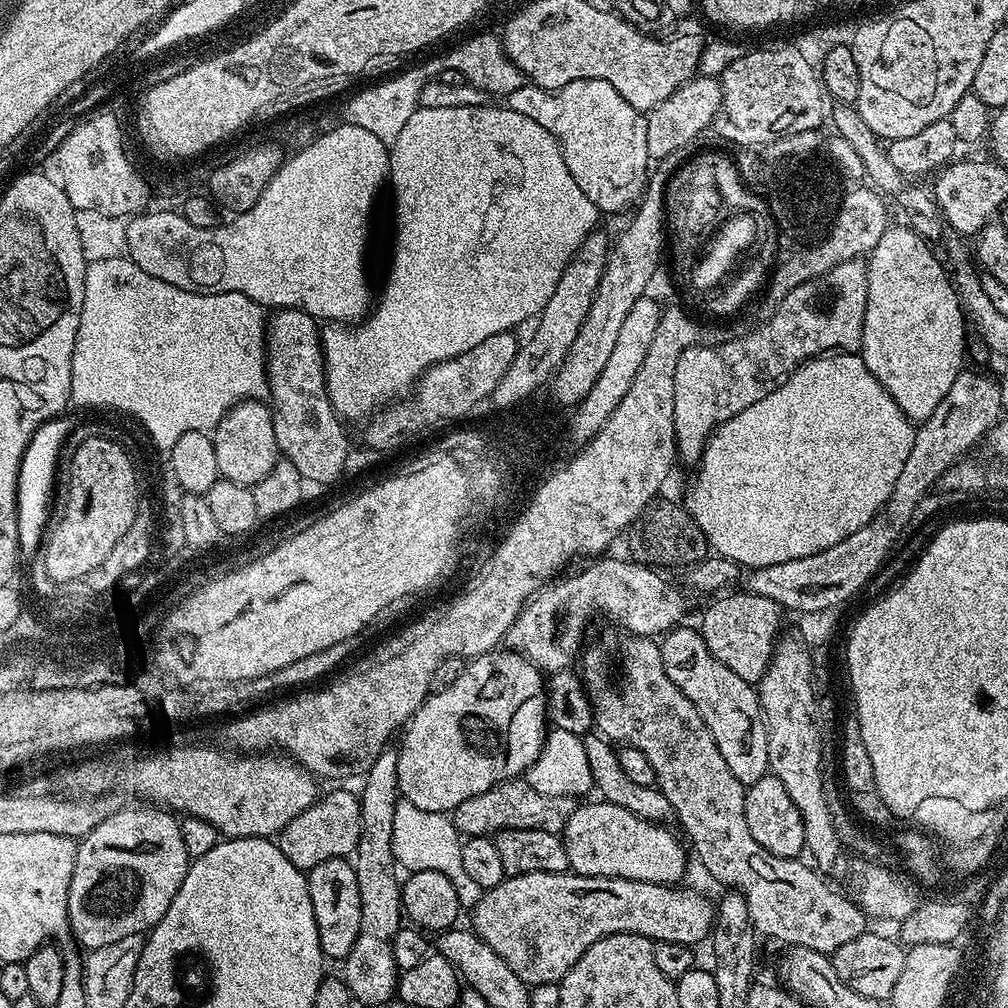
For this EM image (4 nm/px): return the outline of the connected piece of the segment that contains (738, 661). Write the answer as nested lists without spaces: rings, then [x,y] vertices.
[[[743,590],[731,592],[717,595],[713,599],[716,601],[705,610],[704,617],[698,623],[698,631],[710,654],[714,654],[714,658],[718,658],[722,666],[734,670],[734,674],[738,674],[738,678],[742,678],[747,684],[755,685],[772,661],[772,649],[776,647],[782,632],[782,609],[765,596]]]

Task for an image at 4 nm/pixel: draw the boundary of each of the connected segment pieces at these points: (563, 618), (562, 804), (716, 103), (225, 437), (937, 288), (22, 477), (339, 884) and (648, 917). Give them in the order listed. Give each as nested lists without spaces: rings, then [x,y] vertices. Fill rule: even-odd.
[[[612,554],[591,561],[589,568],[581,570],[577,576],[568,576],[561,584],[553,583],[545,586],[525,603],[520,610],[520,616],[514,618],[514,622],[505,633],[503,643],[513,652],[519,652],[525,656],[535,668],[541,670],[552,670],[557,667],[556,656],[564,660],[576,652],[580,639],[584,636],[584,608],[592,612],[601,612],[608,620],[616,623],[617,629],[633,632],[635,636],[646,636],[649,638],[659,637],[661,634],[677,627],[681,623],[680,611],[684,608],[684,600],[680,592],[668,580],[663,580],[659,571],[653,570],[646,564],[638,564],[631,558],[615,560]],[[556,624],[564,633],[556,640]]]
[[[517,778],[503,780],[501,784],[495,784],[482,794],[474,794],[474,798],[466,798],[466,802],[453,808],[450,815],[453,826],[464,838],[469,836],[492,838],[501,830],[546,830],[560,834],[563,833],[570,814],[577,806],[578,800],[575,796],[538,794],[538,790],[531,788],[527,779]]]
[[[697,74],[674,90],[646,116],[646,150],[653,161],[664,160],[671,152],[684,148],[699,132],[713,127],[722,102],[722,90],[715,76]]]
[[[259,399],[244,400],[226,413],[222,422],[211,433],[214,455],[218,457],[218,470],[223,479],[249,486],[262,482],[274,470],[278,449],[272,425],[272,409]]]
[[[889,226],[866,257],[868,293],[858,355],[913,422],[934,414],[965,367],[966,318],[949,273],[931,248],[914,230]]]
[[[56,417],[40,426],[35,434],[31,436],[31,440],[27,444],[27,450],[25,450],[21,460],[18,473],[19,482],[17,484],[14,530],[19,538],[20,553],[26,558],[35,553],[37,555],[44,540],[50,498],[56,476],[56,464],[62,446],[72,430],[72,422],[66,417]]]
[[[330,858],[307,869],[310,906],[314,906],[314,922],[318,926],[318,942],[329,961],[343,962],[350,954],[359,934],[362,903],[359,897],[358,879],[347,859]]]
[[[569,870],[566,872],[535,872],[534,874],[518,874],[517,876],[508,876],[498,886],[487,889],[481,895],[478,903],[470,910],[470,927],[472,931],[478,934],[478,938],[482,938],[482,942],[486,942],[486,946],[490,946],[490,950],[494,950],[494,954],[498,954],[498,958],[502,958],[502,962],[506,962],[506,966],[510,966],[510,970],[514,970],[514,974],[518,974],[518,978],[522,978],[522,982],[529,986],[537,984],[554,984],[563,980],[565,974],[574,966],[574,962],[578,962],[578,958],[582,958],[582,954],[586,954],[586,950],[590,950],[590,946],[594,946],[594,942],[598,942],[602,938],[606,938],[610,934],[638,934],[645,936],[650,941],[662,942],[682,942],[689,946],[696,946],[699,940],[707,941],[712,931],[712,919],[716,916],[716,910],[713,901],[707,900],[700,892],[695,892],[692,888],[680,888],[684,886],[673,886],[670,884],[655,884],[654,882],[642,882],[641,880],[627,880],[626,878],[618,878],[617,876],[577,876],[575,872]]]

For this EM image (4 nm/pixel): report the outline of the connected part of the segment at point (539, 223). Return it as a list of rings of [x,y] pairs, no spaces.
[[[488,104],[419,107],[410,115],[410,120],[406,122],[397,140],[390,145],[388,180],[390,188],[392,184],[392,212],[396,215],[397,228],[396,237],[392,240],[392,265],[388,268],[384,289],[378,292],[374,307],[359,322],[351,326],[336,322],[325,327],[322,332],[324,383],[328,390],[328,401],[331,402],[336,415],[345,421],[367,421],[385,406],[399,401],[424,375],[424,371],[439,360],[449,360],[478,346],[478,342],[486,342],[486,338],[494,334],[516,330],[519,324],[539,317],[546,302],[550,302],[550,294],[554,294],[566,266],[572,260],[572,255],[580,248],[580,244],[589,233],[597,227],[598,213],[594,202],[590,202],[590,198],[582,194],[578,182],[574,182],[574,174],[570,174],[562,158],[562,150],[550,134],[550,130],[542,130],[542,126],[538,126],[534,118],[526,118],[526,114],[518,114],[503,106],[492,107]]]

